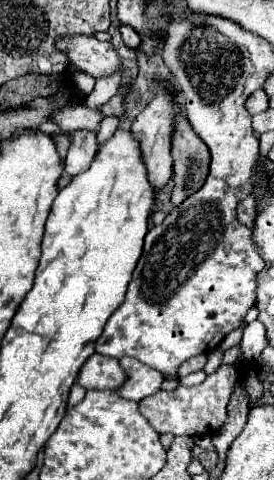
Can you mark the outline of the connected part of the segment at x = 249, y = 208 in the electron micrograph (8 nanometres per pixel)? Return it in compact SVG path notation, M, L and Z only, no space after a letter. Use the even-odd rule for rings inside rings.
M245 196L239 204L237 204L237 220L241 224L245 224L247 228L253 228L253 220L255 220L255 200L253 196Z

